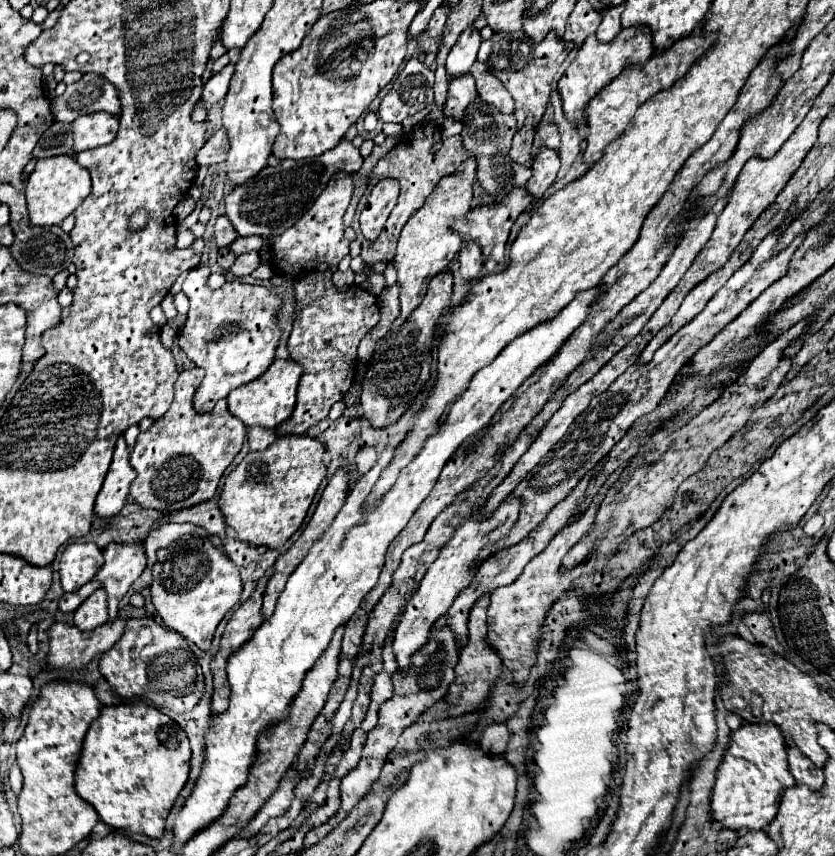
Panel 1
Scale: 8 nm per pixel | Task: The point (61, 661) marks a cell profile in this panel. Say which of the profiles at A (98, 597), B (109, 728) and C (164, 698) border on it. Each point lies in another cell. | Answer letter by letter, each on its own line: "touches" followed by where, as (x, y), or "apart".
A: touches (90, 629)
B: apart
C: touches (118, 639)

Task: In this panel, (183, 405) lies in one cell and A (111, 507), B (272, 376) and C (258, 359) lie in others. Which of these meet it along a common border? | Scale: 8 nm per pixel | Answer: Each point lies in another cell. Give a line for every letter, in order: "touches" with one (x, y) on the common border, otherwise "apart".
A: touches (133, 469)
B: touches (234, 415)
C: touches (195, 392)

